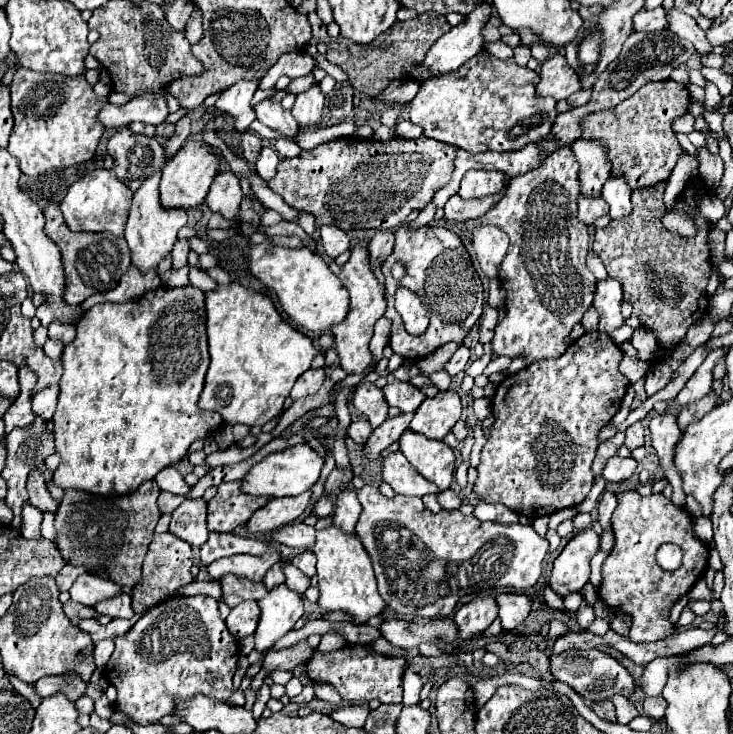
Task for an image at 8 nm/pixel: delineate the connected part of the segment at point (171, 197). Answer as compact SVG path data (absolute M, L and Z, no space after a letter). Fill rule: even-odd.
M186 141L182 149L168 161L162 169L160 181L160 203L164 209L194 209L198 207L212 185L212 179L218 171L218 157L210 153L210 149L196 141Z

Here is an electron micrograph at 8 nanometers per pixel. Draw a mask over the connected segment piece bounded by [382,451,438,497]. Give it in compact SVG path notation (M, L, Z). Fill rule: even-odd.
M394 451L384 457L382 479L400 495L424 497L428 493L438 493L438 487L426 481L404 457L402 451Z

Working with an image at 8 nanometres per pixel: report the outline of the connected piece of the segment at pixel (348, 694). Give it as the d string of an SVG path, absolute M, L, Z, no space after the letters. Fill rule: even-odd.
M346 645L326 655L314 653L306 665L312 681L326 681L334 685L344 703L368 703L370 699L380 699L382 703L402 703L404 659L384 657L372 647L366 649L366 645Z

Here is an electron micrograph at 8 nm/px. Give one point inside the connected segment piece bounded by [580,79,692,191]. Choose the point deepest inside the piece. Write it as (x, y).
(640, 144)

